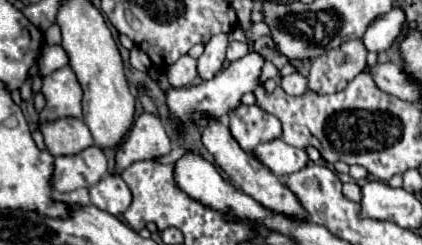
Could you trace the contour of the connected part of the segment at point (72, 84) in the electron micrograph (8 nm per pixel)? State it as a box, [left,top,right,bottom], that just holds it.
[40,66,82,120]

